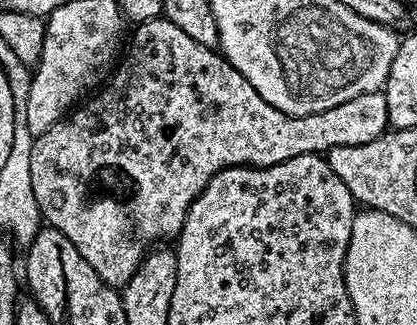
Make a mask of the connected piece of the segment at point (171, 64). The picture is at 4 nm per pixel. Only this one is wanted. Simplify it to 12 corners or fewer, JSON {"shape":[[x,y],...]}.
{"shape":[[161,16],[31,143],[42,220],[107,285],[213,175],[369,143]]}

